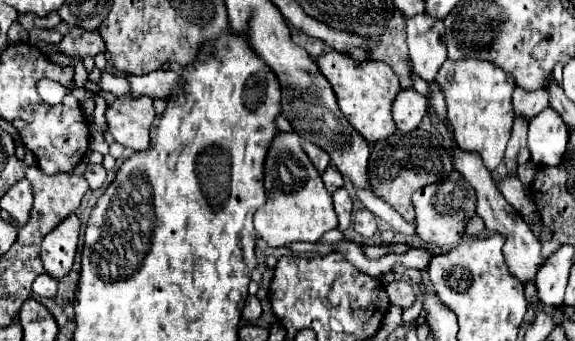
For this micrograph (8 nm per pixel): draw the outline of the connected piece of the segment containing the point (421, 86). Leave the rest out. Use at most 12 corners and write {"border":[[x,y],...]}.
{"border":[[410,60],[410,71],[413,88],[426,99],[432,96],[428,82],[421,79],[413,72]]}

